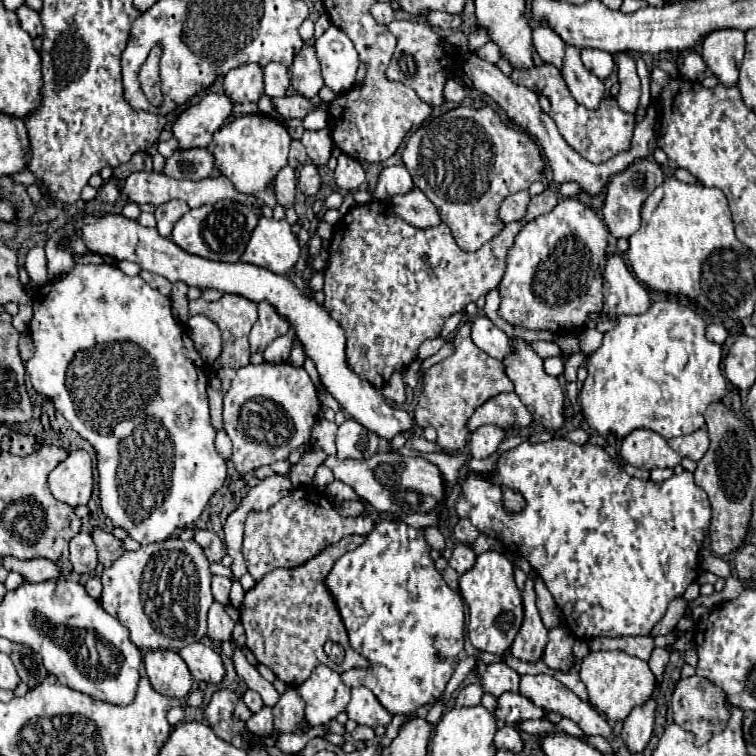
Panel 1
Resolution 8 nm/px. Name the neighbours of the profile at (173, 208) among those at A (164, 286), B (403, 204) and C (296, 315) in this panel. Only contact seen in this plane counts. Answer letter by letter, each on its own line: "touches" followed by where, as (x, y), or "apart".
A: apart
B: apart
C: touches (160, 233)

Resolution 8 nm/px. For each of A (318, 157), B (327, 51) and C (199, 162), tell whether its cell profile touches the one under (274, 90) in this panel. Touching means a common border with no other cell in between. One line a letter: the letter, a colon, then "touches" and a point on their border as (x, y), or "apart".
A: apart
B: apart
C: apart

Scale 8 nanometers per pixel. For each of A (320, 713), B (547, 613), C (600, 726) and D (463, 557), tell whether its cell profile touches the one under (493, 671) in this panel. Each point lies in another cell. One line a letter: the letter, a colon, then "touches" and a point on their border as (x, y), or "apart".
A: apart
B: apart
C: touches (519, 683)
D: apart

